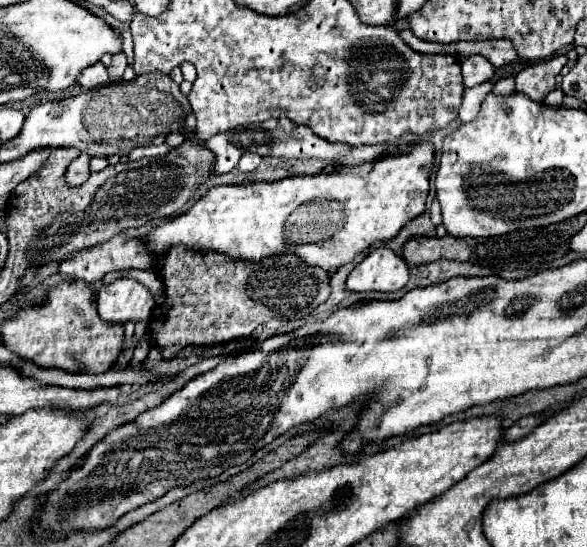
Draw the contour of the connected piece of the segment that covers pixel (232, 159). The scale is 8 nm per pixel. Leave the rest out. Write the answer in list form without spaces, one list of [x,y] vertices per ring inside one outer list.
[[[269,118],[265,122],[257,122],[257,124],[229,130],[229,132],[221,132],[221,134],[215,134],[209,140],[205,140],[203,146],[209,148],[215,156],[215,164],[211,166],[213,176],[231,172],[245,152],[257,152],[259,156],[273,156],[273,158],[335,158],[335,156],[345,156],[351,150],[351,146],[331,144],[331,142],[315,136],[313,132],[309,132],[309,128],[297,126],[287,118]]]

